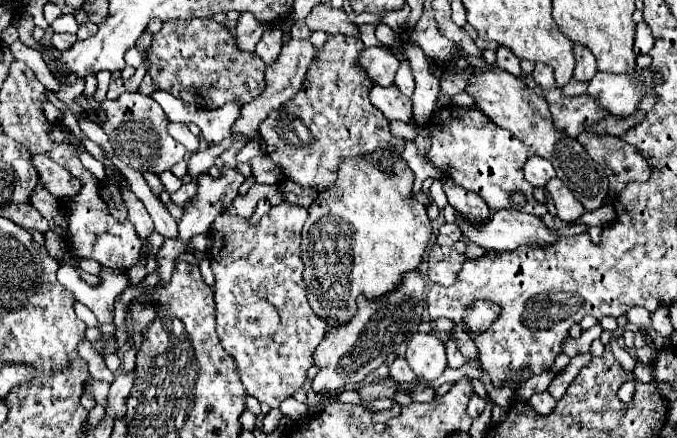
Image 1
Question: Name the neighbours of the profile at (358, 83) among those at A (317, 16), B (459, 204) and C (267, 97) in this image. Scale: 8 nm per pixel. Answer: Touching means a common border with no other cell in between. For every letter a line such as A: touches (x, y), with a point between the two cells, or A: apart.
A: touches (344, 34)
B: apart
C: touches (289, 99)

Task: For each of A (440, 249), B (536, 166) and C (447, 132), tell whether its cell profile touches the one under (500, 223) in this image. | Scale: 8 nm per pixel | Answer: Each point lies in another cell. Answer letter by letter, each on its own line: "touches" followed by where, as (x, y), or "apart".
A: touches (461, 231)
B: apart
C: touches (528, 212)

